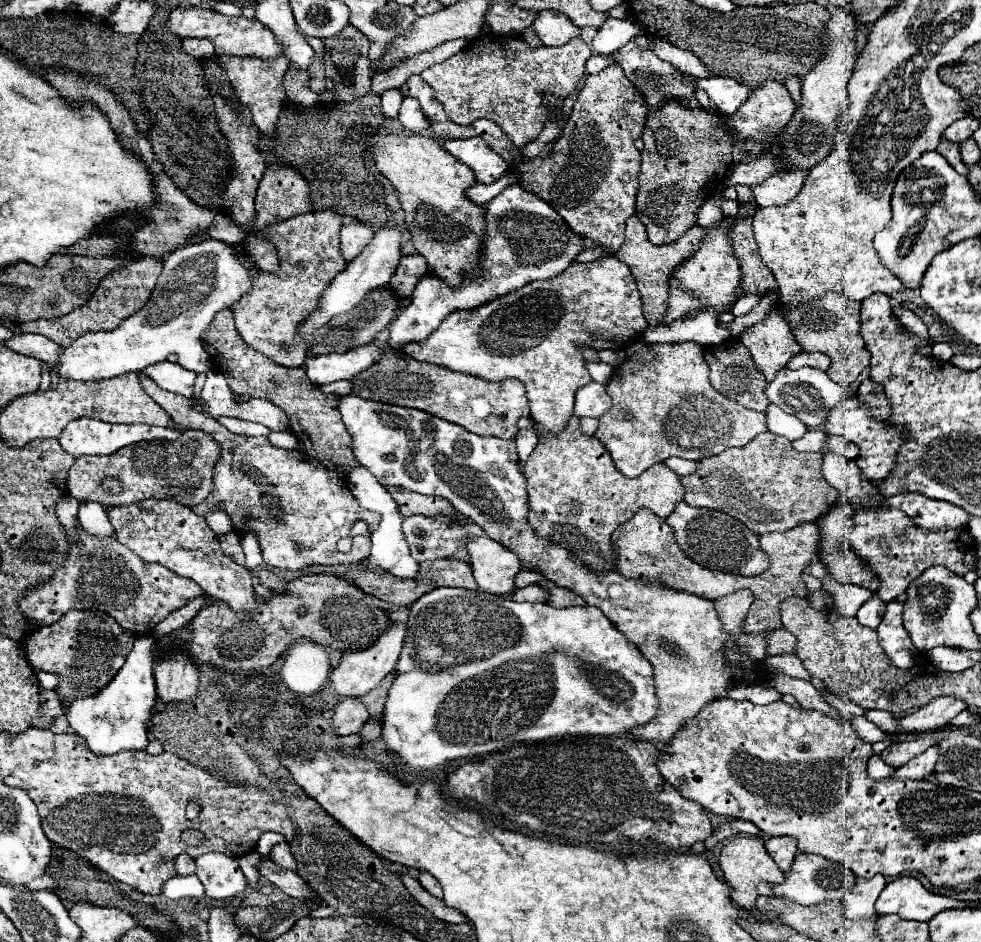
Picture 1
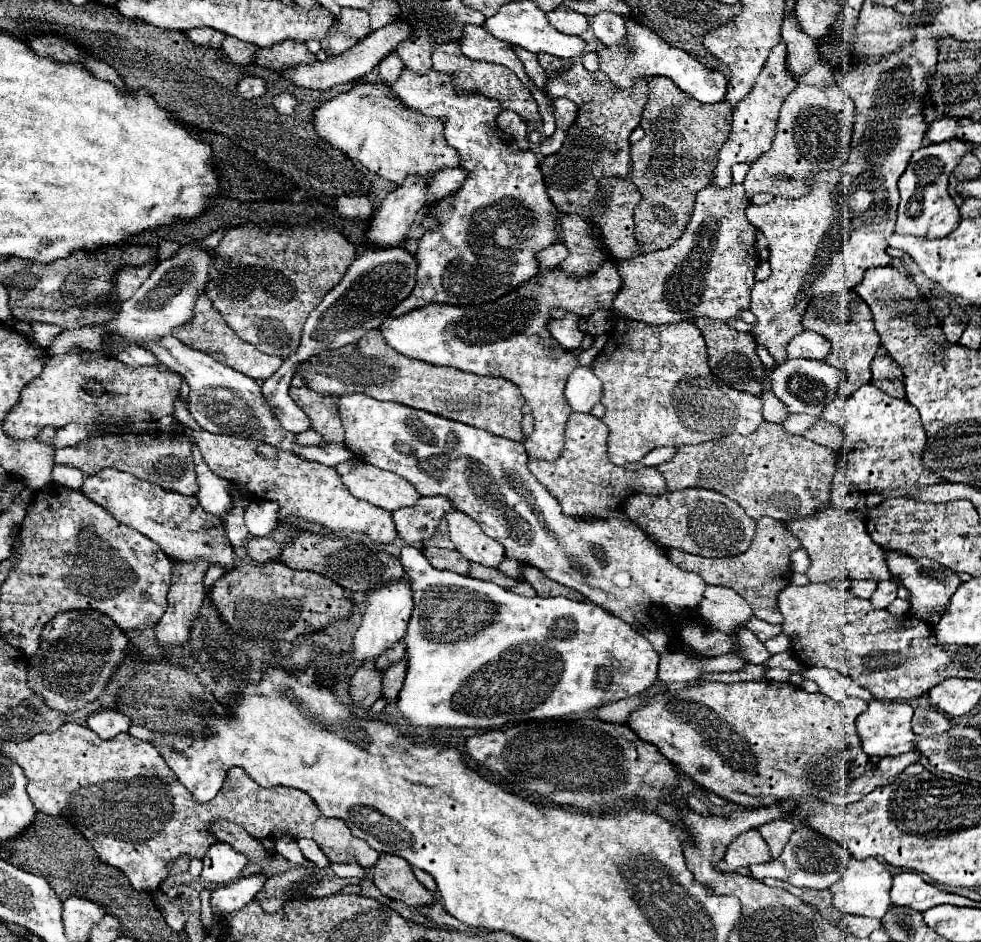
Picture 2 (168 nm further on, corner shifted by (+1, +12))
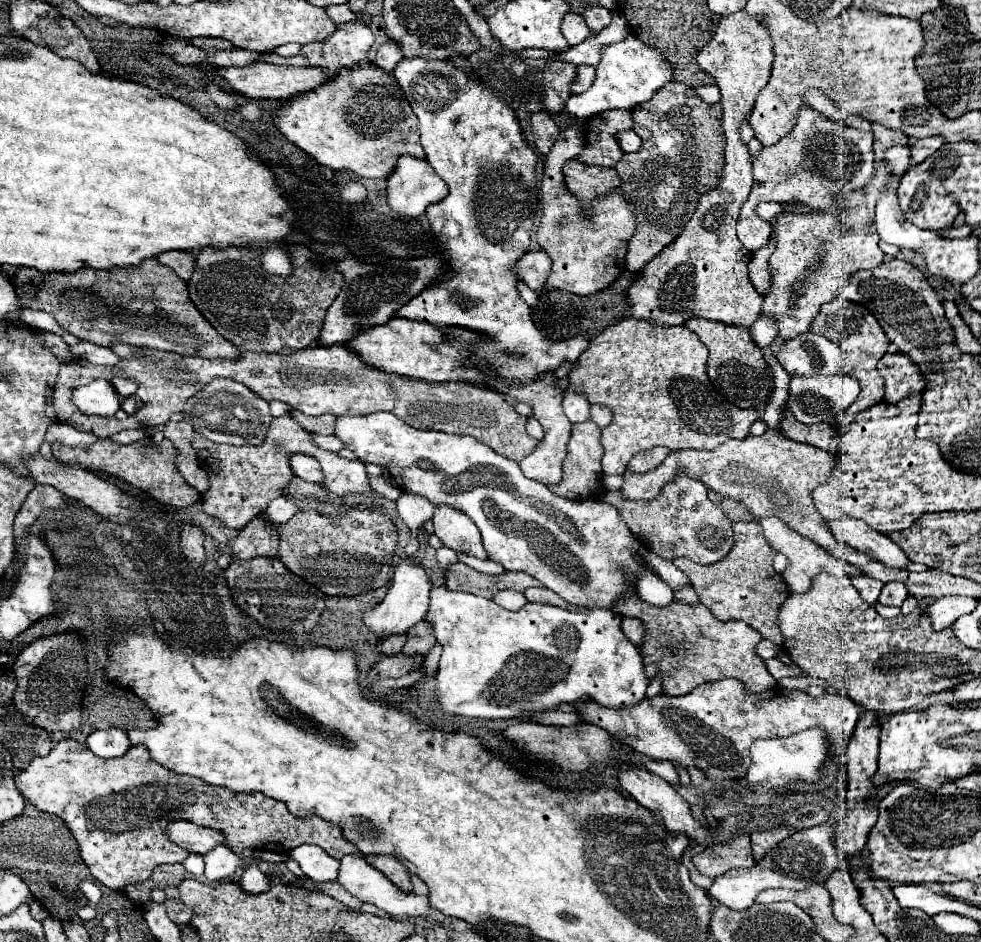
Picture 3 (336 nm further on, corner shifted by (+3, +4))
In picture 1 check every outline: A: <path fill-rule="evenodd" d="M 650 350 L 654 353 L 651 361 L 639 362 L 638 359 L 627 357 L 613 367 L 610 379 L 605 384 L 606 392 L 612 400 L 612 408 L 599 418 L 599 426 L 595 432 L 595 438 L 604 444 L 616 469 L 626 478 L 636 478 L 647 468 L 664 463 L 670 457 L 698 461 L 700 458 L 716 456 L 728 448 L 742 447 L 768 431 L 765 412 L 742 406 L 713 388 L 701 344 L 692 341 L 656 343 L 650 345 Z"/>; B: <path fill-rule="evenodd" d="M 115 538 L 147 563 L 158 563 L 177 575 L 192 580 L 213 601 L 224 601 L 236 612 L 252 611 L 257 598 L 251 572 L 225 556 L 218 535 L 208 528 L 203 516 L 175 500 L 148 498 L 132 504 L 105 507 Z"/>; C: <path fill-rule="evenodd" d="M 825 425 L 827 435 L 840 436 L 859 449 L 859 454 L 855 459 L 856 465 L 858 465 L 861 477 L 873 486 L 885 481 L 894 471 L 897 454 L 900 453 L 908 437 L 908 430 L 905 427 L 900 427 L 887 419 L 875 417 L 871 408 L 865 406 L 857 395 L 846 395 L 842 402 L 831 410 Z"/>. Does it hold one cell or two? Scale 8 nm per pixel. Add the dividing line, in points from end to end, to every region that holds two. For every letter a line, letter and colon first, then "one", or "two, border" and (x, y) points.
A: one
B: one
C: one

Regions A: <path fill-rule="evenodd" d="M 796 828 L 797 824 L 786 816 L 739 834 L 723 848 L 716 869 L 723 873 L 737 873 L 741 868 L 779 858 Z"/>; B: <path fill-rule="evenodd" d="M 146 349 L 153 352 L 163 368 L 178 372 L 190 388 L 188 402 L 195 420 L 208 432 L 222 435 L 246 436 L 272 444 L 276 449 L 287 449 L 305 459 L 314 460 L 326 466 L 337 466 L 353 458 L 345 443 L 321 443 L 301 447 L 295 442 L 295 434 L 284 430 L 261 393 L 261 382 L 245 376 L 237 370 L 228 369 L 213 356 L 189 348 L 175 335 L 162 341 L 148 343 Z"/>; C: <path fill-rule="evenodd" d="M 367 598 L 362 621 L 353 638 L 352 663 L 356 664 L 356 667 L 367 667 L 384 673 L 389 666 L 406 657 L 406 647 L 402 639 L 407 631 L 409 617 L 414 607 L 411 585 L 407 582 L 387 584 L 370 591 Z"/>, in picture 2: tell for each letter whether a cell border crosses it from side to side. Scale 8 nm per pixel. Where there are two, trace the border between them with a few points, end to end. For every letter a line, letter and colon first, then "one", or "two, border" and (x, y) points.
A: two, border (757, 828), (765, 843), (772, 858)
B: one
C: two, border (401, 641), (397, 641), (383, 651), (374, 661), (374, 668)

